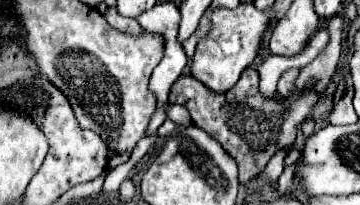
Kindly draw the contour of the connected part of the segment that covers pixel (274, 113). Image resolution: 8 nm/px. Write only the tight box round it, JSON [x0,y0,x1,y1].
[170,16,344,184]

